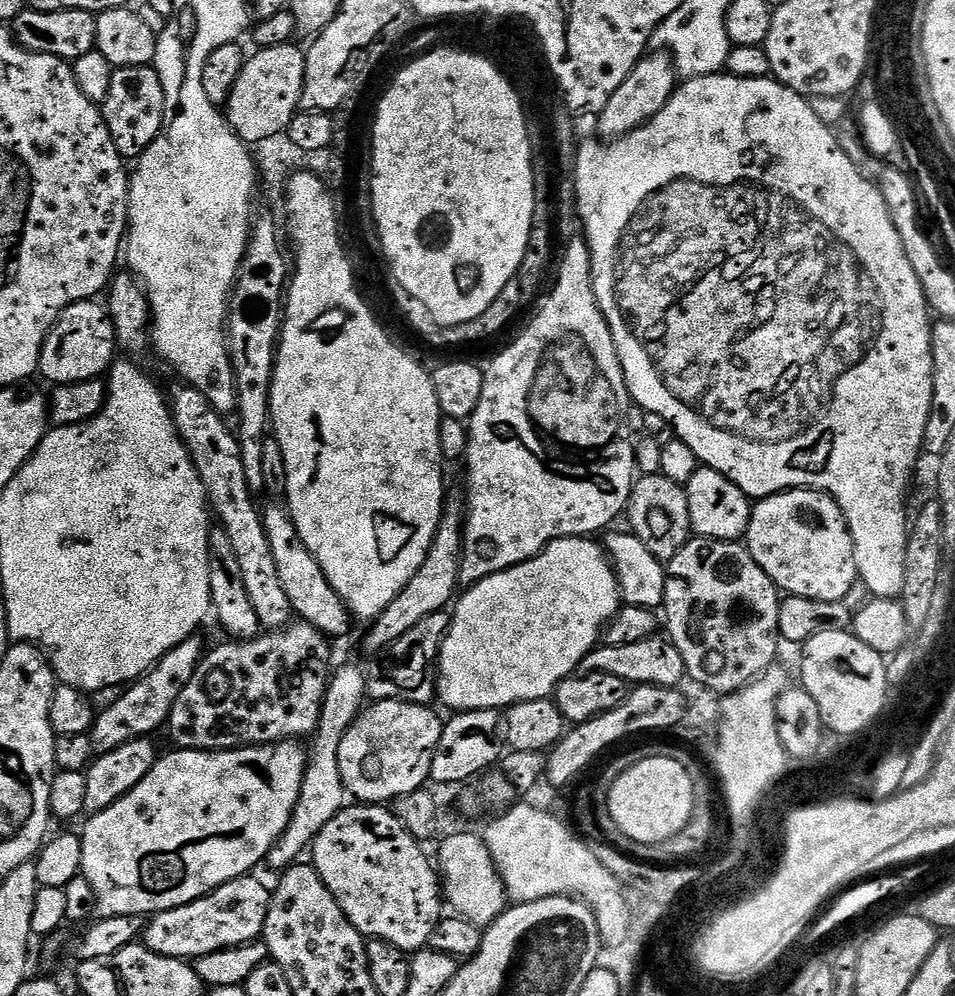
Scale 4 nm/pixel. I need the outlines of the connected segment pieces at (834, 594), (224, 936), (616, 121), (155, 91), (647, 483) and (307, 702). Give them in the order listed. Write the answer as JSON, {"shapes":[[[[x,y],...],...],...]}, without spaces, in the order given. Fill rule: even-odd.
{"shapes":[[[[790,488],[786,492],[757,499],[752,505],[746,547],[754,562],[758,562],[758,566],[762,566],[765,574],[776,583],[777,589],[789,596],[814,598],[822,602],[847,601],[852,587],[857,587],[860,571],[854,558],[854,538],[838,502],[828,492],[819,492],[816,488]],[[802,506],[817,512],[821,517],[821,524],[804,525],[806,520],[801,519]]],[[[256,874],[239,876],[220,885],[209,896],[198,898],[186,906],[157,912],[147,921],[142,933],[145,948],[170,958],[194,962],[214,950],[237,948],[259,941],[264,935],[266,914],[270,910],[272,892]]],[[[664,50],[649,51],[634,66],[634,70],[630,70],[630,78],[626,78],[626,82],[622,82],[622,86],[610,94],[610,102],[606,102],[604,109],[599,112],[599,135],[604,138],[630,135],[634,129],[640,128],[647,120],[652,120],[659,114],[677,87],[678,73],[671,55]]],[[[130,66],[113,71],[110,94],[106,94],[102,111],[106,126],[110,130],[110,138],[114,138],[114,146],[125,161],[135,161],[158,138],[164,125],[165,106],[162,82],[155,67]]],[[[640,476],[632,485],[632,493],[626,509],[627,527],[662,561],[670,561],[682,546],[686,546],[693,535],[690,522],[688,494],[683,484],[670,482],[665,476]]],[[[297,619],[295,622],[289,623],[288,627],[281,628],[279,630],[268,630],[263,634],[256,637],[254,640],[241,640],[239,642],[227,642],[228,644],[220,644],[216,649],[209,651],[207,655],[201,659],[200,663],[196,665],[196,673],[194,678],[190,678],[190,682],[186,682],[186,686],[182,690],[182,694],[178,694],[178,702],[174,702],[174,710],[170,714],[168,723],[166,725],[167,731],[172,731],[172,740],[177,749],[183,750],[185,748],[195,748],[197,750],[231,750],[233,748],[251,748],[257,744],[279,744],[282,740],[296,740],[297,738],[304,738],[300,736],[305,736],[305,738],[311,737],[316,731],[318,722],[320,721],[320,711],[324,705],[324,695],[328,689],[330,683],[330,667],[328,668],[328,663],[332,660],[332,648],[330,645],[329,637],[324,636],[317,630],[314,626],[310,626],[306,621]]]]}

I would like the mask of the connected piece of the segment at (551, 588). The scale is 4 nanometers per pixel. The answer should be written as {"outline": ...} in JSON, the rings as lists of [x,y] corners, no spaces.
{"outline":[[[569,536],[567,540],[554,540],[544,551],[536,555],[525,564],[519,564],[513,568],[507,568],[493,576],[487,576],[485,580],[471,585],[464,597],[461,595],[455,601],[454,609],[450,616],[448,632],[440,642],[440,663],[436,673],[436,695],[439,703],[452,708],[453,713],[477,712],[478,710],[507,710],[514,704],[521,704],[527,700],[547,700],[555,693],[561,680],[567,680],[573,675],[576,667],[586,658],[586,654],[601,643],[602,633],[609,620],[620,611],[622,597],[620,595],[620,584],[616,580],[616,572],[612,568],[612,561],[608,559],[605,549],[595,544],[595,539]]]}

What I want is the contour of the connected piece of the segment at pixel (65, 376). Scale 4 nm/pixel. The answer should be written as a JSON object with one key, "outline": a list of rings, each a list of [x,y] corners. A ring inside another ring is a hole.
{"outline":[[[83,300],[72,304],[56,319],[40,351],[39,375],[49,380],[49,385],[77,384],[103,377],[118,356],[116,327],[103,303]]]}

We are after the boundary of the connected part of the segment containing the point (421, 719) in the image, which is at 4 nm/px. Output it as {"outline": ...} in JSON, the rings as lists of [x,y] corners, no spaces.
{"outline":[[[377,700],[365,707],[338,746],[338,766],[349,797],[357,796],[368,806],[384,806],[429,783],[434,750],[445,726],[434,709],[401,700]]]}

